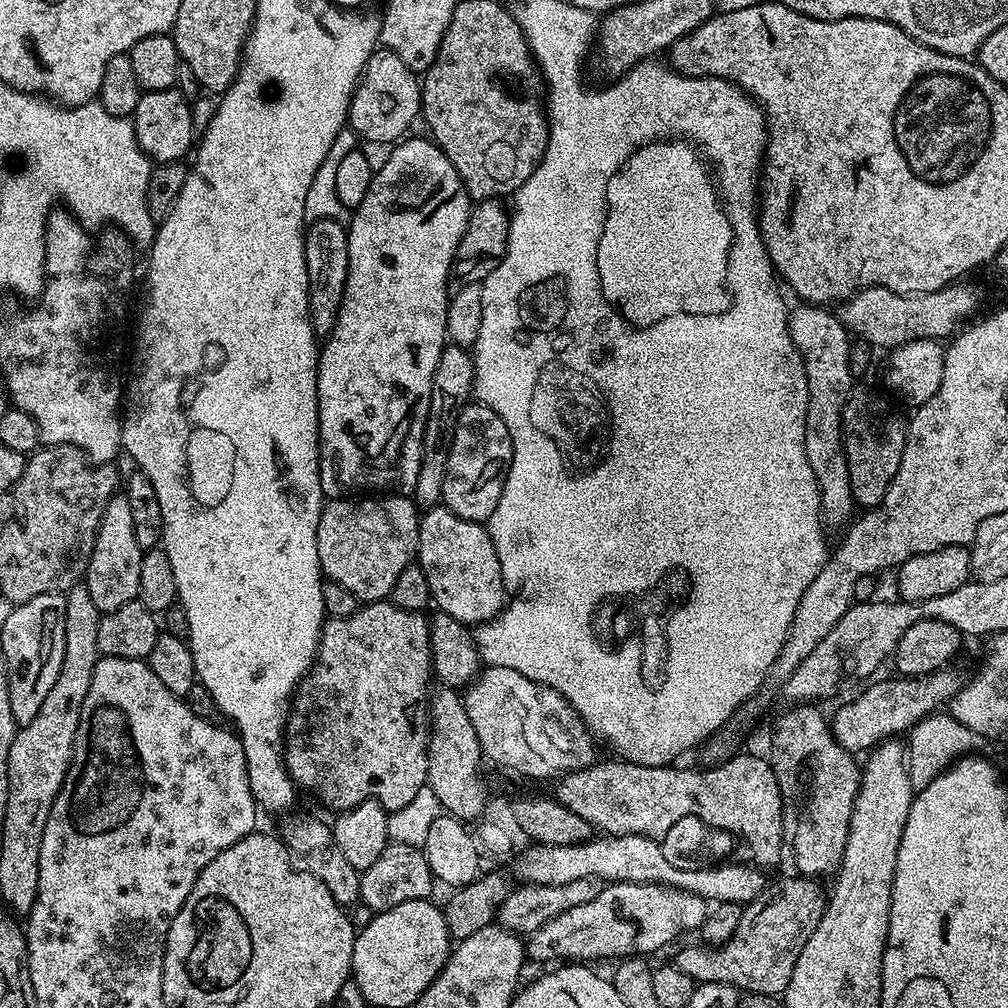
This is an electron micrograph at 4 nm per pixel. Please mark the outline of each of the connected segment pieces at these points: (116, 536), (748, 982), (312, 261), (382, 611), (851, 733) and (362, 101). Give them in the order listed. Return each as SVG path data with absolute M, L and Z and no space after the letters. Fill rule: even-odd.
M127 495L112 496L100 519L94 550L86 573L88 593L90 598L94 598L94 606L98 606L101 614L118 610L126 606L126 602L139 597L144 554L145 549L138 546L134 530L134 514L130 512Z
M795 874L796 876L788 876L785 880L776 880L767 885L764 890L757 894L752 901L744 904L744 913L742 914L742 922L738 922L738 930L734 930L734 934L724 944L719 946L701 946L699 943L692 944L689 948L684 948L680 953L674 957L674 963L678 970L682 970L682 974L690 974L690 978L699 983L714 982L715 984L729 984L731 988L743 990L748 994L755 994L758 996L771 996L773 998L779 997L784 991L788 989L788 983L792 977L794 966L798 962L798 958L802 954L802 950L806 946L806 942L810 938L810 934L814 934L814 930L818 926L818 922L824 913L824 906L826 903L826 892L823 892L818 885L815 884L815 879L809 878L804 874Z
M337 219L314 220L304 233L304 253L308 271L308 317L317 337L327 338L336 325L336 315L346 290L348 277L348 230Z
M368 602L360 606L357 612L350 613L349 616L340 616L337 620L329 619L324 627L321 628L320 644L316 648L316 658L312 661L312 667L308 669L307 676L300 681L290 701L290 715L286 721L286 731L282 737L282 751L284 753L284 767L288 769L288 774L291 776L293 784L299 786L301 789L309 788L310 791L317 792L317 794L320 795L321 802L324 803L326 807L333 808L333 813L349 812L351 808L357 808L362 802L377 800L377 802L391 814L402 810L402 806L406 806L407 803L411 802L414 798L414 794L418 794L418 790L422 790L426 787L428 782L428 742L430 739L430 687L428 688L428 676L430 680L430 677L433 675L432 647L428 644L428 626L429 621L419 612L402 610L390 602Z
M948 670L934 672L930 676L917 676L915 678L895 678L888 680L885 684L872 684L853 704L844 704L836 713L830 716L830 736L837 741L846 751L853 754L867 753L876 747L884 739L900 734L903 730L911 730L917 722L926 716L933 715L939 706L947 705L948 701L956 695L958 683Z
M387 50L373 52L366 62L356 91L352 93L352 105L348 108L347 123L353 132L361 141L391 145L405 135L403 132L418 120L421 112L422 84L417 73L412 72L410 66L398 58L398 54Z

